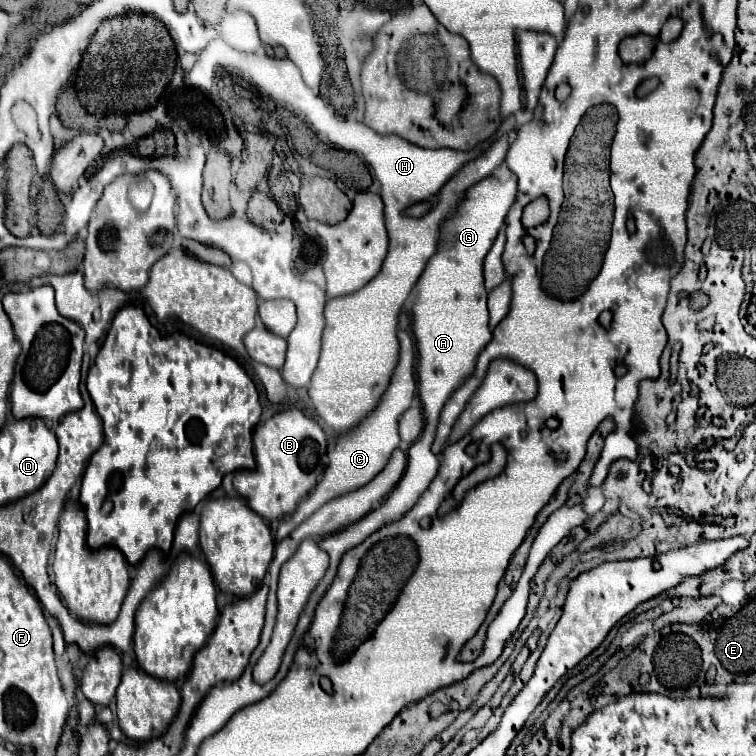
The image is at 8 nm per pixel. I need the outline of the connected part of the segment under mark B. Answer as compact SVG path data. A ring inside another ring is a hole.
M291 406L277 412L265 424L259 424L252 436L253 454L255 454L255 468L253 470L237 470L233 476L233 486L239 496L247 500L247 504L265 520L277 520L291 514L297 502L317 484L325 466L327 466L327 438L321 426L307 416L303 410Z

